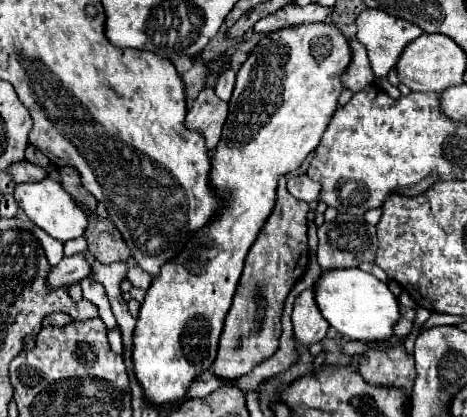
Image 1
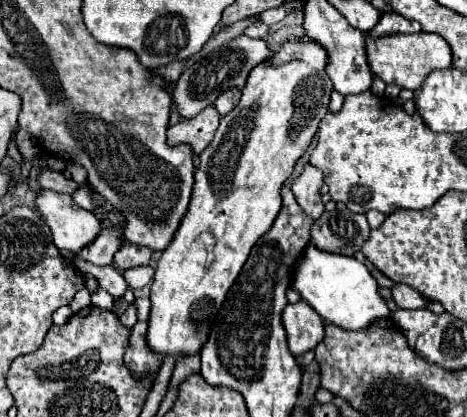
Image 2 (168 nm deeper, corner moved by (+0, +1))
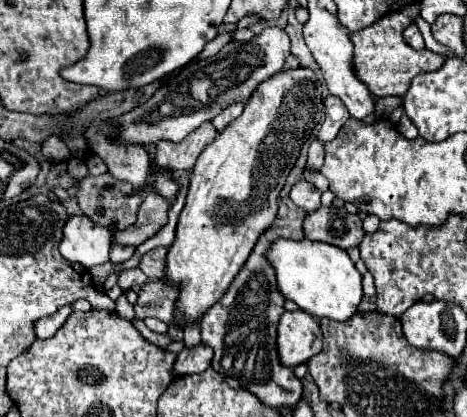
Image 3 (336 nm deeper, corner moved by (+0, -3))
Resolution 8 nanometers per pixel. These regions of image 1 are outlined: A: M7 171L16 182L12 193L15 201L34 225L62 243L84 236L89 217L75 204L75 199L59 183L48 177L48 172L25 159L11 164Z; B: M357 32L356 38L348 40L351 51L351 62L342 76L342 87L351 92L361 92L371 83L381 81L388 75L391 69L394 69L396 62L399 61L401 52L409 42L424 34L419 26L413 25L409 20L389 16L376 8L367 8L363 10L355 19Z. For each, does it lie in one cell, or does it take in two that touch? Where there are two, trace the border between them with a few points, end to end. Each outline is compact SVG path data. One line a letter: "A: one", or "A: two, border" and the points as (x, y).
A: two, border (48, 177), (42, 178), (37, 182), (16, 183)
B: two, border (356, 37), (366, 49), (367, 59), (375, 81)

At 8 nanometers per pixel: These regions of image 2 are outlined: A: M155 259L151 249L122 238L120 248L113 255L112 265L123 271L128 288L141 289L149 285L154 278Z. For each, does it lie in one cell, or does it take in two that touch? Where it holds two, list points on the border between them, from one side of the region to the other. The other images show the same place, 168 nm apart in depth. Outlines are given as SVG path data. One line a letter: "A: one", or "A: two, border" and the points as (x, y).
A: two, border (154, 265), (151, 263), (141, 264), (131, 266), (123, 271)

